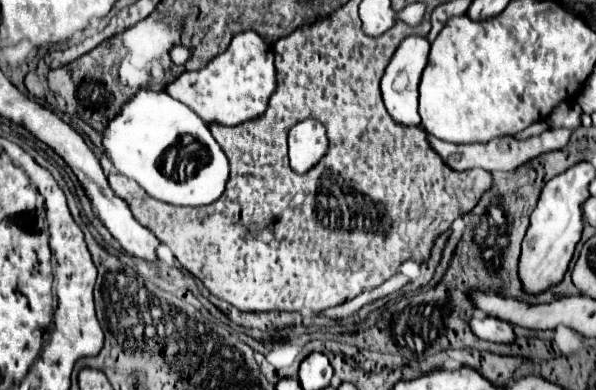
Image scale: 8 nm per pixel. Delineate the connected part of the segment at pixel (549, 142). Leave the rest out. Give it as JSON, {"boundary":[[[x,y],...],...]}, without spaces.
{"boundary":[[[558,128],[558,130],[546,130],[538,136],[526,138],[526,140],[516,140],[514,136],[506,136],[506,138],[494,138],[486,144],[450,144],[450,142],[442,142],[438,138],[434,138],[432,134],[426,134],[432,150],[436,150],[440,154],[440,158],[446,162],[446,166],[450,166],[452,170],[470,170],[470,168],[482,168],[488,172],[496,172],[496,170],[514,170],[518,166],[522,166],[524,162],[544,154],[544,152],[552,152],[552,150],[560,150],[568,144],[570,140],[570,130],[566,128]]]}

